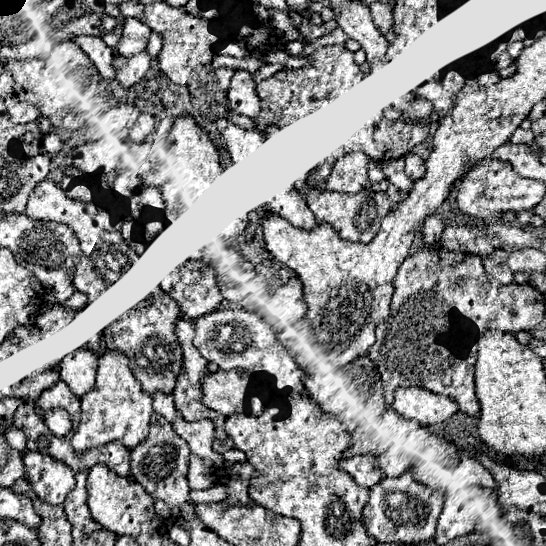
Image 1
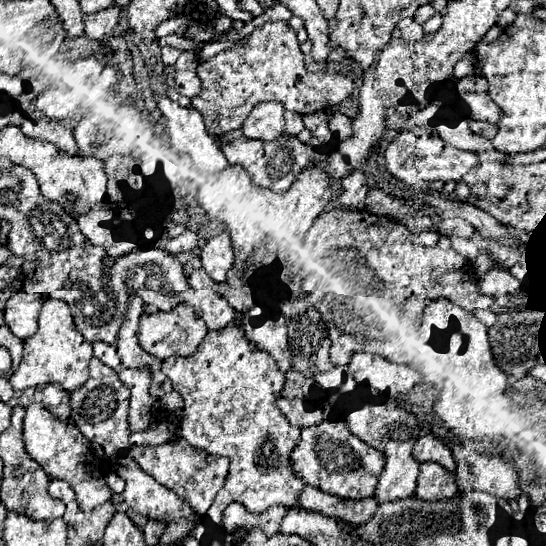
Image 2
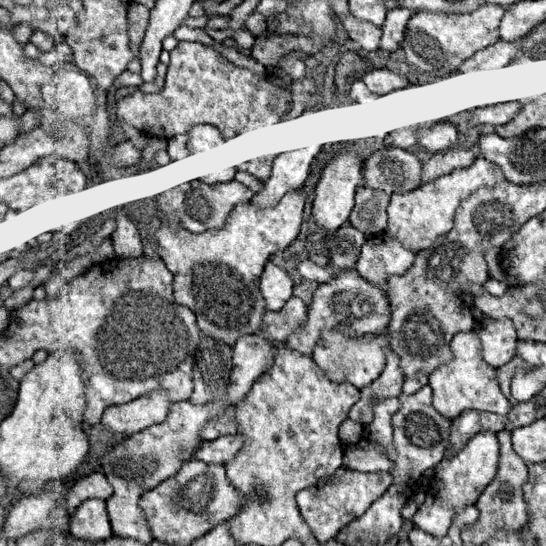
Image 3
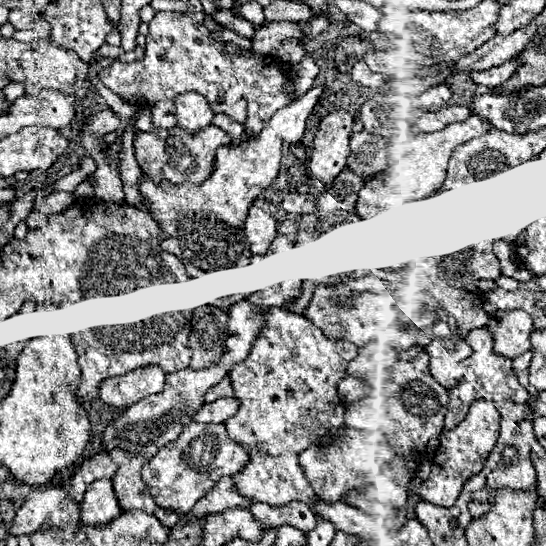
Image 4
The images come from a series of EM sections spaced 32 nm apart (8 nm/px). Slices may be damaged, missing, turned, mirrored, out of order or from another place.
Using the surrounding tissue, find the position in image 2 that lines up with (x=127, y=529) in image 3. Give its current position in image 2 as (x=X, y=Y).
(x=399, y=490)

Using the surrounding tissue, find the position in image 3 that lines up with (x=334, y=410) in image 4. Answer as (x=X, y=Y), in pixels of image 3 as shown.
(x=333, y=452)

